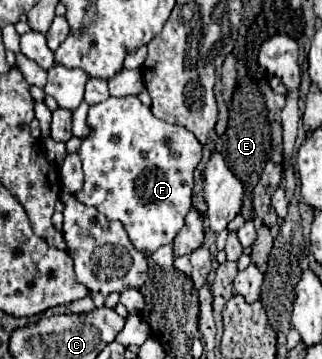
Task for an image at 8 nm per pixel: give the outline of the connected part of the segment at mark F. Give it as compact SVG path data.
M131 95L109 97L107 101L93 105L89 109L87 123L91 127L91 135L83 139L79 149L85 171L85 185L77 193L79 201L83 201L85 205L95 205L107 215L107 219L123 221L131 243L139 251L153 253L157 247L173 243L175 235L183 227L185 215L191 211L193 171L201 161L203 145L185 127L157 119L147 105Z

